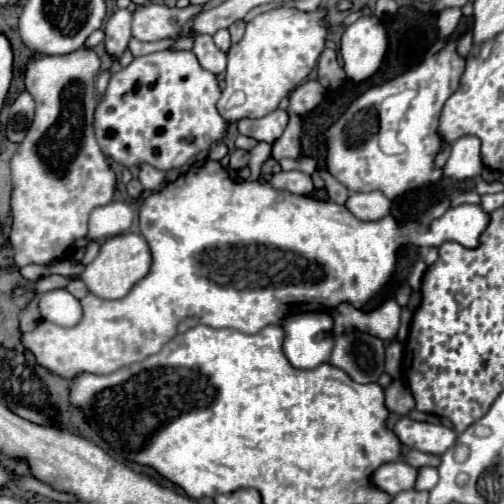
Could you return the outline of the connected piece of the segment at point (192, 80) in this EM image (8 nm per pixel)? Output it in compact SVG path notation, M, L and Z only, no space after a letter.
M157 51L145 57L135 57L133 63L109 79L105 99L95 109L95 135L101 151L121 165L151 163L161 171L187 165L197 155L205 153L227 131L227 123L217 113L215 105L221 89L213 73L197 63L193 51Z

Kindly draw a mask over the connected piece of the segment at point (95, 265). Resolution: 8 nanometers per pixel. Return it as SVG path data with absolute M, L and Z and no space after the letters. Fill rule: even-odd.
M123 233L123 235L115 235L111 239L107 239L101 249L99 255L95 257L93 263L89 263L85 267L85 271L79 275L79 279L87 285L87 289L101 297L101 299L121 299L129 293L129 289L147 275L151 267L151 251L149 245L145 241L143 235L137 233Z

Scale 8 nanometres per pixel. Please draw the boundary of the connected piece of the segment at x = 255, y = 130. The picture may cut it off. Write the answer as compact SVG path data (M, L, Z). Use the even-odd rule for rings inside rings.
M277 109L261 119L241 119L237 123L239 133L249 135L257 141L267 141L273 143L275 139L279 139L288 123L288 112Z

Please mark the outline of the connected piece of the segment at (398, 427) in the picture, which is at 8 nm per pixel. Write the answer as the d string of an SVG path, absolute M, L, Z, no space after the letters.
M401 417L395 423L393 431L403 445L417 451L433 453L433 455L443 455L449 447L455 445L455 439L457 439L457 433L443 425L421 423L409 417Z

